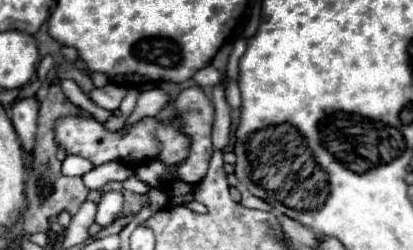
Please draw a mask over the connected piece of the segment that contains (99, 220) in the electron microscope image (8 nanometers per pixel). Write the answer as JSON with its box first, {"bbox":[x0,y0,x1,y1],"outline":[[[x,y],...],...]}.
{"bbox":[96,192,122,228],"outline":[[[120,192],[104,194],[102,200],[98,202],[96,224],[100,224],[102,228],[110,226],[118,214],[122,214],[122,194]]]}

